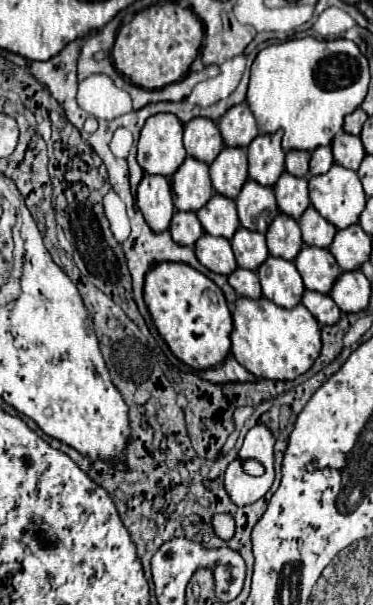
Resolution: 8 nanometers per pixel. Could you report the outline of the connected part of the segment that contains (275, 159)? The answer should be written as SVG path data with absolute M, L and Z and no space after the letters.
M258 135L248 145L248 177L264 187L272 187L284 173L284 151L280 147L280 135Z

